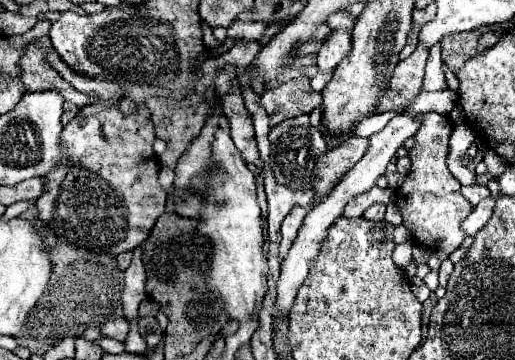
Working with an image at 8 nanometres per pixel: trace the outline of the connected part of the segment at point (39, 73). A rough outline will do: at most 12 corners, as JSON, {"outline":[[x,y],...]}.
{"outline":[[42,37],[24,49],[18,67],[26,91],[56,89],[76,107],[88,95],[72,89],[44,57],[52,49]]}

